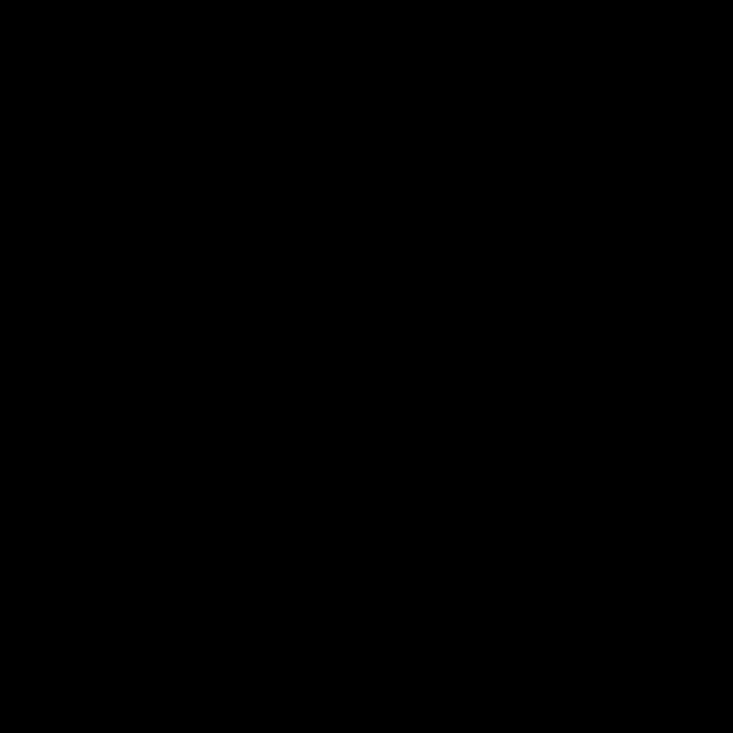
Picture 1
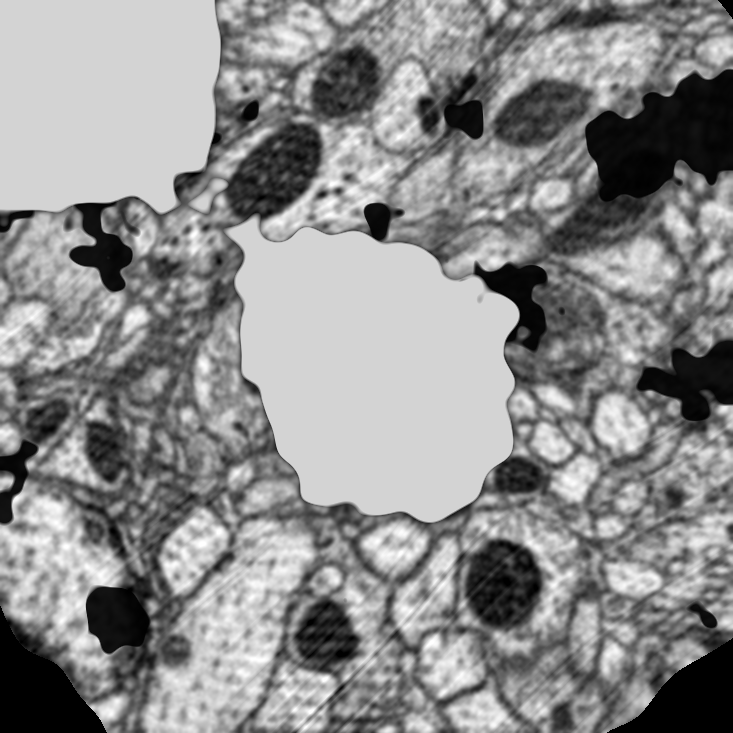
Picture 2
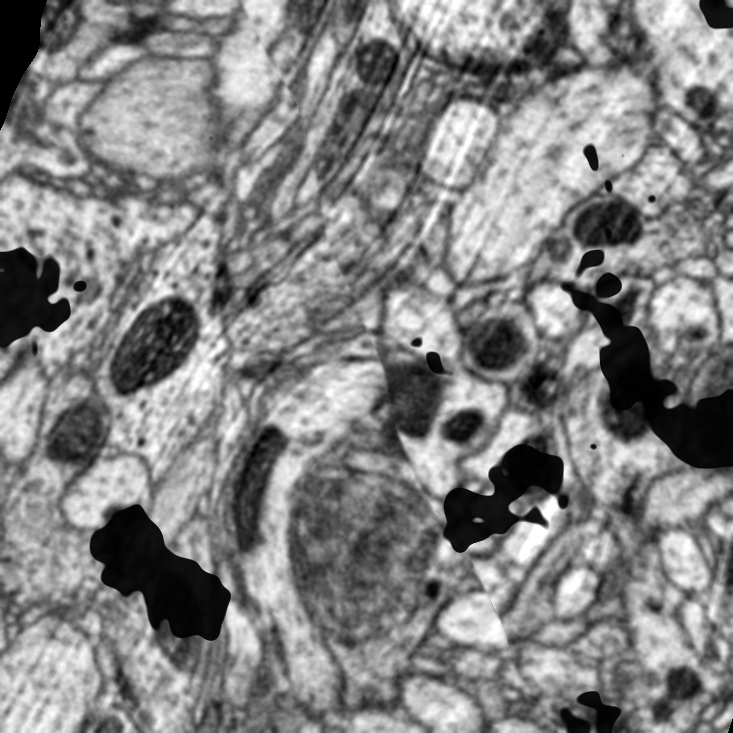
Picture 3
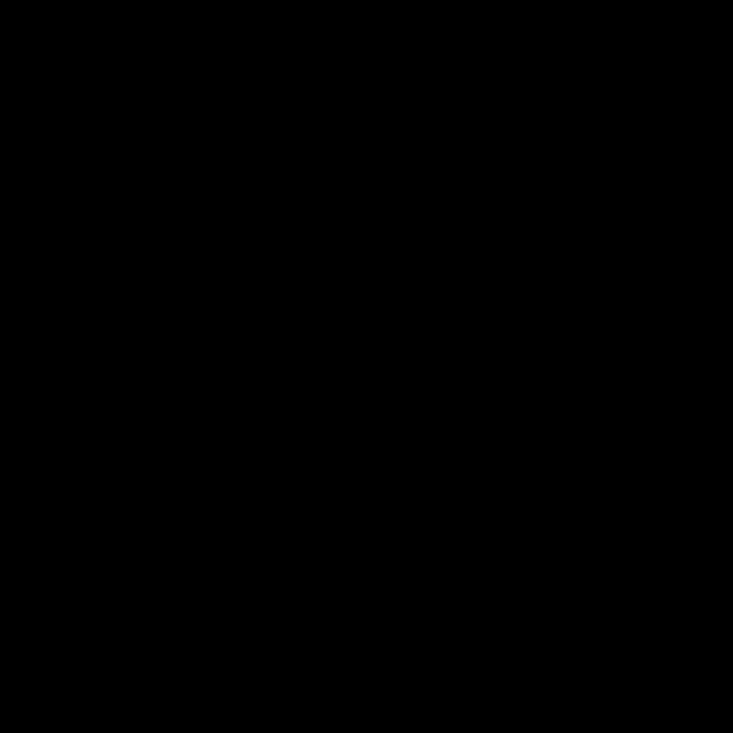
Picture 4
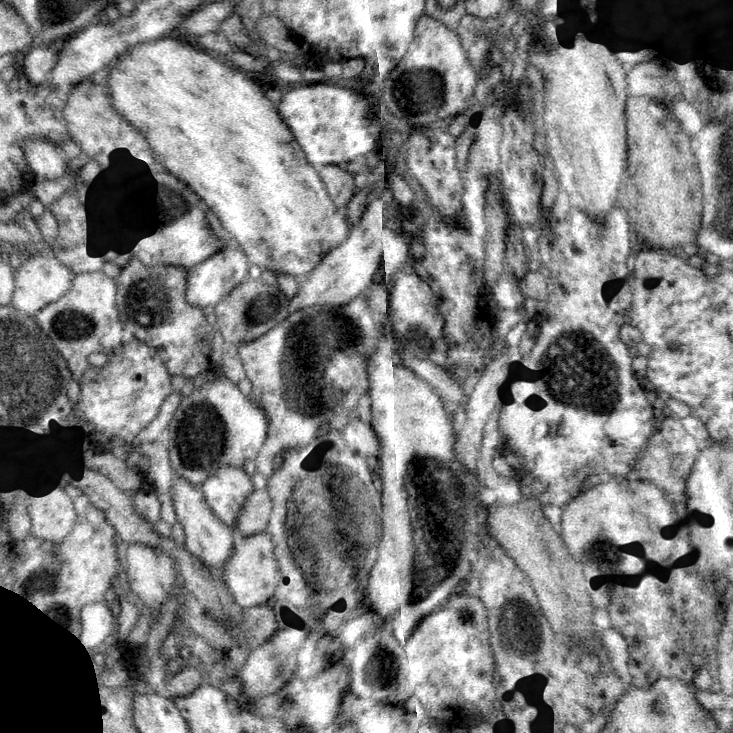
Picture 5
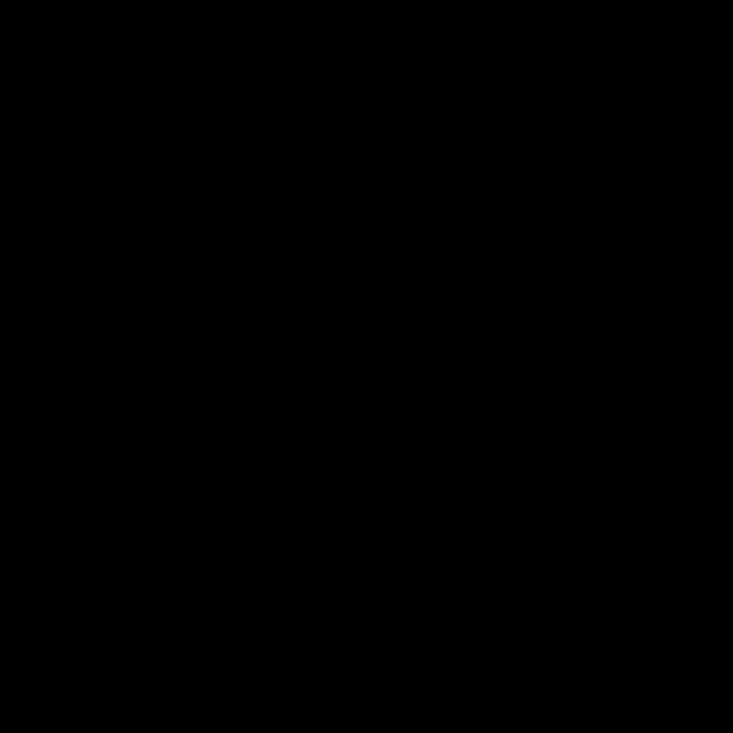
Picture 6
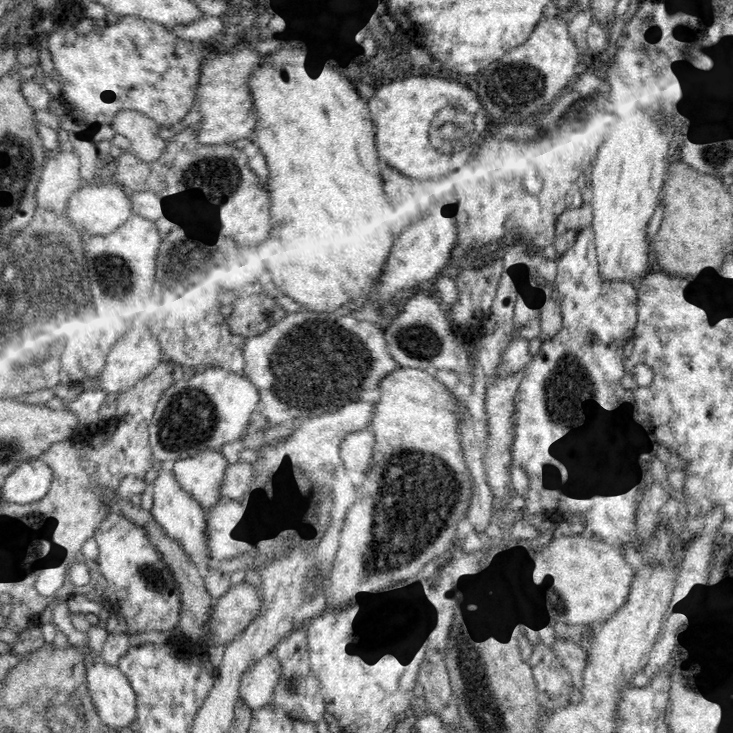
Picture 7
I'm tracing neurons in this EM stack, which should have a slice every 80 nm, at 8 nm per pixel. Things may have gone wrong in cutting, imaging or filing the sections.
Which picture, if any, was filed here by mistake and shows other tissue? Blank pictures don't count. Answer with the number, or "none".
none

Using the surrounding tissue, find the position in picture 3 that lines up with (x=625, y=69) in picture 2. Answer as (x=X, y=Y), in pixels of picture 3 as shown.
(x=188, y=720)

